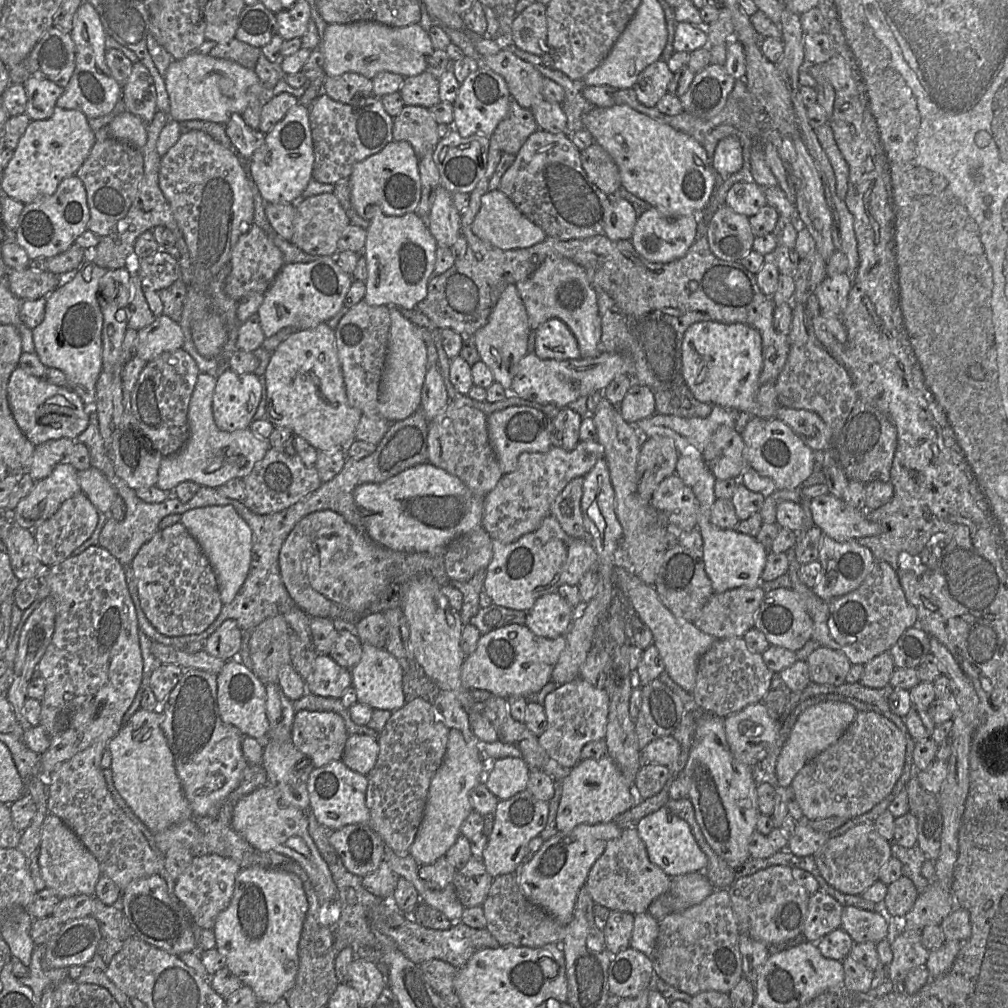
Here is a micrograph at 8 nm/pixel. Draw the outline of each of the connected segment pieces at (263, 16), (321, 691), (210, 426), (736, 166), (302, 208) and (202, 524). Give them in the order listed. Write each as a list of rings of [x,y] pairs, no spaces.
[[[260,1],[245,6],[239,17],[235,38],[253,47],[262,48],[278,35],[276,15]]]
[[[329,655],[317,656],[313,673],[304,681],[307,693],[336,699],[341,699],[345,690],[352,685],[351,671],[338,665]]]
[[[199,373],[188,407],[189,437],[179,451],[162,457],[156,483],[159,489],[172,492],[184,481],[217,488],[231,479],[243,479],[269,450],[269,440],[259,438],[250,428],[226,432],[217,427],[212,412],[216,381],[214,375]]]
[[[736,136],[721,139],[715,147],[712,168],[719,179],[739,171],[743,167],[742,145]]]
[[[333,192],[311,196],[295,205],[290,242],[309,255],[333,256],[337,253],[337,243],[349,224],[350,221]]]
[[[231,505],[206,506],[191,509],[181,515],[182,523],[191,536],[197,541],[216,575],[220,600],[223,605],[231,603],[242,587],[251,564],[252,532],[248,524],[240,517]]]

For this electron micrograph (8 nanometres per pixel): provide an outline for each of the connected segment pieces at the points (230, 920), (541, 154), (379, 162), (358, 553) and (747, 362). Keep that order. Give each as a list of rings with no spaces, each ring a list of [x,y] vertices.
[[[259,866],[241,868],[237,874],[230,904],[218,915],[213,928],[215,948],[225,957],[225,966],[243,985],[253,990],[259,1003],[275,1003],[293,988],[299,967],[298,946],[307,910],[303,884],[296,874]]]
[[[542,129],[533,132],[503,174],[498,189],[547,236],[571,240],[604,234],[610,196],[588,178],[581,165],[580,150],[572,143],[570,134]]]
[[[394,140],[376,154],[357,162],[348,179],[351,204],[358,215],[370,221],[377,212],[386,216],[415,212],[421,198],[418,162],[410,143]]]
[[[316,511],[302,518],[279,556],[282,581],[295,605],[311,618],[331,619],[338,630],[353,630],[365,611],[391,584],[390,550],[360,534],[340,514]]]
[[[699,321],[684,333],[681,347],[682,374],[686,386],[700,402],[738,411],[746,417],[774,418],[777,406],[763,406],[757,400],[763,365],[760,333],[743,323]]]

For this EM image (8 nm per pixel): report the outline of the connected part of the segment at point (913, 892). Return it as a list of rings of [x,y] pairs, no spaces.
[[[901,875],[887,885],[884,898],[884,911],[892,920],[902,920],[912,909],[919,895],[912,880]]]

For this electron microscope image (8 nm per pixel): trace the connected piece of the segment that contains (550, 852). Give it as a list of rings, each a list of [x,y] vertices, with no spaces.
[[[614,822],[579,824],[569,833],[557,833],[544,841],[534,856],[515,871],[523,895],[545,910],[561,926],[566,926],[574,919],[577,895],[585,885],[590,869],[603,854],[607,843],[621,833],[622,829]]]

